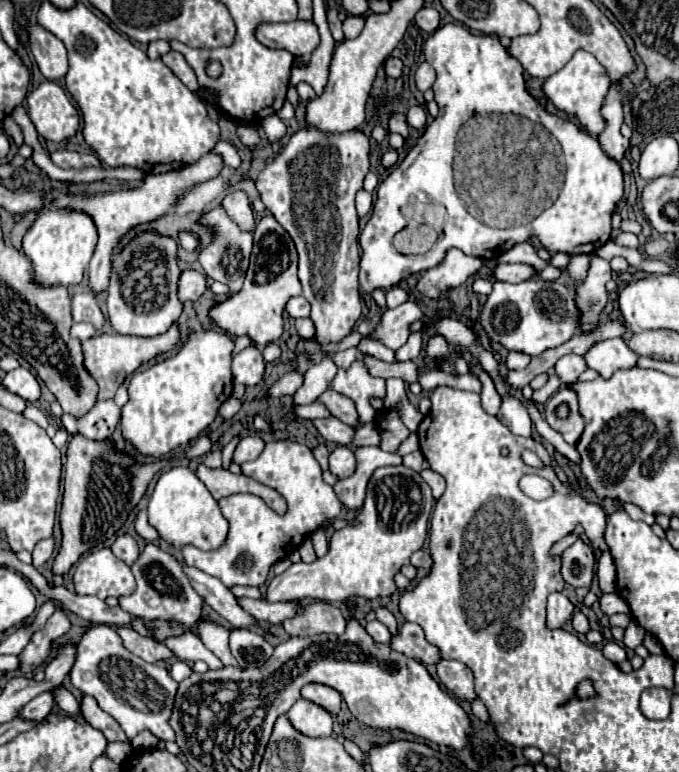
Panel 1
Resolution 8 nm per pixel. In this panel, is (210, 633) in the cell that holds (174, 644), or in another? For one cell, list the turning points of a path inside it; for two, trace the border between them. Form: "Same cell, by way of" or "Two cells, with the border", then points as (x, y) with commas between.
Two cells, with the border (196, 632), (204, 646), (210, 652), (213, 652), (224, 663), (225, 667)

